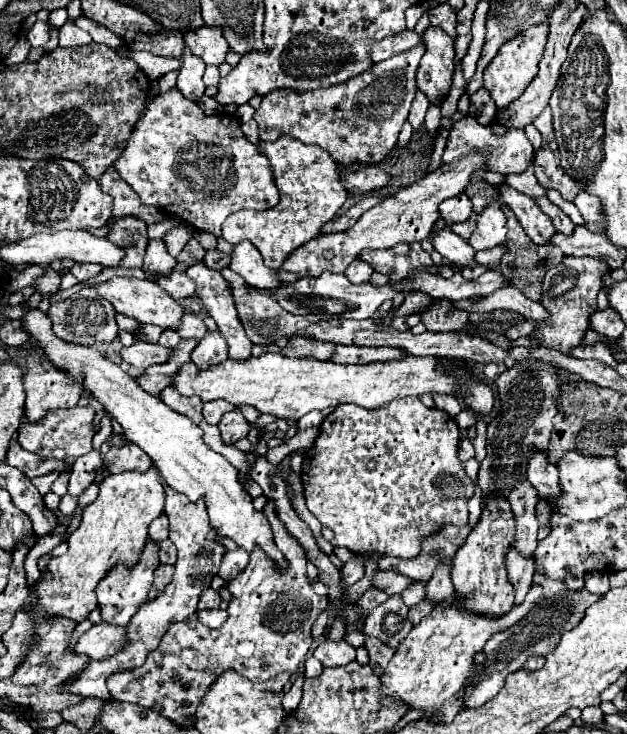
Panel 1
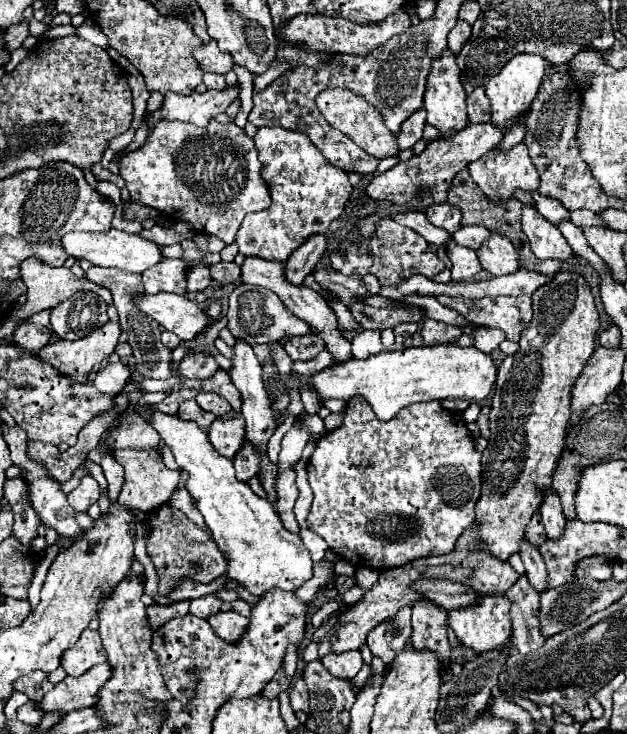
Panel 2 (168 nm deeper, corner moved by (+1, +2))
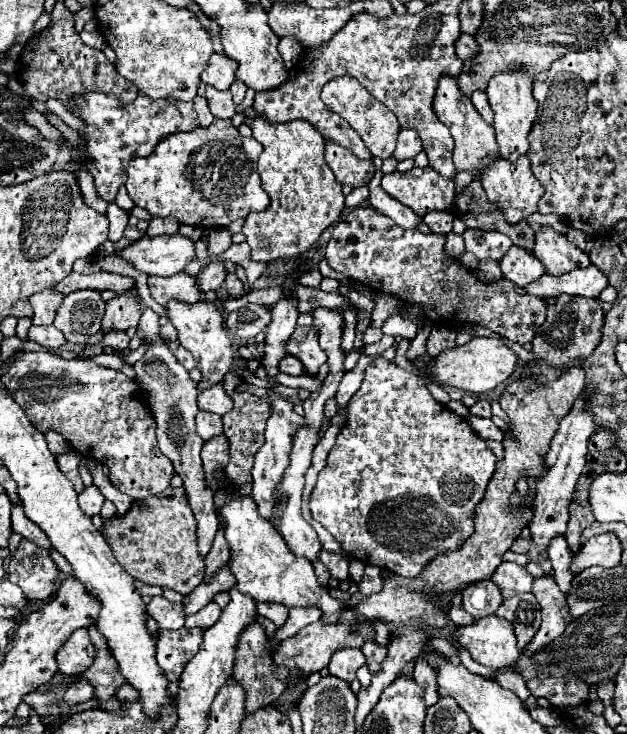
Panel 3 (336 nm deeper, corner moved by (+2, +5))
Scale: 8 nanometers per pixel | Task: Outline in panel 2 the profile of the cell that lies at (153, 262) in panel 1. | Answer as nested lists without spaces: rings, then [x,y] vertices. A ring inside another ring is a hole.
[[[165,258],[161,264],[155,264],[153,268],[143,272],[143,286],[147,294],[155,292],[175,292],[175,294],[185,294],[185,274],[187,266],[181,260],[175,258]]]

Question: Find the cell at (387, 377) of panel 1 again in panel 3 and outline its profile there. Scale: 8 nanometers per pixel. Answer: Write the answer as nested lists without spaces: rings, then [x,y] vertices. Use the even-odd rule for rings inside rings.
[[[474,337],[462,347],[454,347],[434,359],[428,371],[436,373],[438,381],[448,387],[458,387],[472,393],[486,393],[508,381],[516,369],[518,355],[500,337]]]

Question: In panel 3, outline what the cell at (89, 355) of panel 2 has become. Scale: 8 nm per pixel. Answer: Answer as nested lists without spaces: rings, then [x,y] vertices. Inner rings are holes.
[[[120,293],[114,299],[106,301],[106,315],[102,321],[102,331],[96,333],[88,345],[94,345],[98,341],[102,341],[102,333],[108,329],[118,329],[118,331],[126,331],[130,327],[136,327],[140,321],[140,295],[138,293]]]

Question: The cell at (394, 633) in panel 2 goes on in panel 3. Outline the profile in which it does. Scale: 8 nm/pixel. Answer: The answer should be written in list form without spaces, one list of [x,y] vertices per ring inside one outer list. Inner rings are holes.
[[[364,643],[362,645],[362,653],[366,655],[366,663],[368,663],[368,671],[372,675],[380,673],[380,663],[386,659],[386,647],[380,647],[380,645],[374,645],[374,643]]]

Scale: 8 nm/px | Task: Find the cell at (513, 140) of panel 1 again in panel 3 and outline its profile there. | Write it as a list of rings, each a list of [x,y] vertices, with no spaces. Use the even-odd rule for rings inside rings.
[[[522,155],[516,163],[510,163],[506,159],[500,159],[500,161],[492,163],[488,169],[484,169],[482,187],[488,195],[488,199],[504,213],[504,219],[510,225],[526,221],[532,213],[536,213],[538,211],[538,201],[544,195],[544,187],[534,177],[534,173],[530,171],[530,161],[528,161],[526,155]]]

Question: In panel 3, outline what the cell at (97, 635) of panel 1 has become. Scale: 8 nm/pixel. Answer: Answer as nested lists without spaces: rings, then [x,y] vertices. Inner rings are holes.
[[[76,629],[76,633],[72,633],[72,637],[68,637],[68,641],[64,641],[60,651],[56,653],[58,671],[64,675],[82,675],[84,669],[92,665],[94,657],[96,649],[90,643],[86,629]]]

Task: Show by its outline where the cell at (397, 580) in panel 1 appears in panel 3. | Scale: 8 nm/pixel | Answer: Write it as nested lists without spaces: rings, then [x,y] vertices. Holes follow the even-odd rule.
[[[488,579],[478,581],[462,591],[462,609],[476,619],[492,615],[502,605],[502,601],[504,597],[500,589]]]

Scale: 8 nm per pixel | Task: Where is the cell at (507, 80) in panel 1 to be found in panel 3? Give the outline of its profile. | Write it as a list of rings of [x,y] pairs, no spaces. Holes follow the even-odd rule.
[[[522,71],[496,73],[486,89],[490,107],[494,109],[494,129],[496,129],[496,141],[500,145],[500,155],[510,163],[516,163],[516,159],[520,155],[526,155],[530,149],[528,133],[532,131],[538,109],[538,103],[532,97],[532,81],[534,79]]]

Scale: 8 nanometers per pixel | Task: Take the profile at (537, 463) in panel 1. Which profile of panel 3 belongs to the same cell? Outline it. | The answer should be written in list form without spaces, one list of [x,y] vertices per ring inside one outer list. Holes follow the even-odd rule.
[[[554,537],[552,539],[550,549],[548,549],[548,559],[550,559],[550,565],[552,565],[552,575],[554,575],[556,585],[560,587],[562,593],[568,595],[574,575],[570,571],[572,553],[568,551],[568,545],[566,545],[564,537]]]

